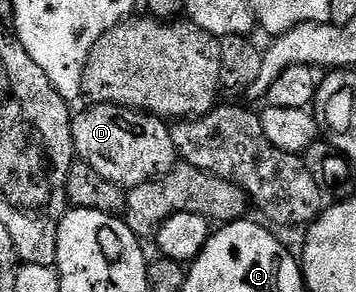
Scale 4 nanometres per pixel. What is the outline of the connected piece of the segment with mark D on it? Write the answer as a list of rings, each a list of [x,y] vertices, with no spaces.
[[[93,104],[86,112],[73,116],[73,151],[84,163],[99,170],[103,178],[126,190],[167,175],[179,160],[170,125],[162,117],[151,116],[148,112],[137,112],[118,104]]]

